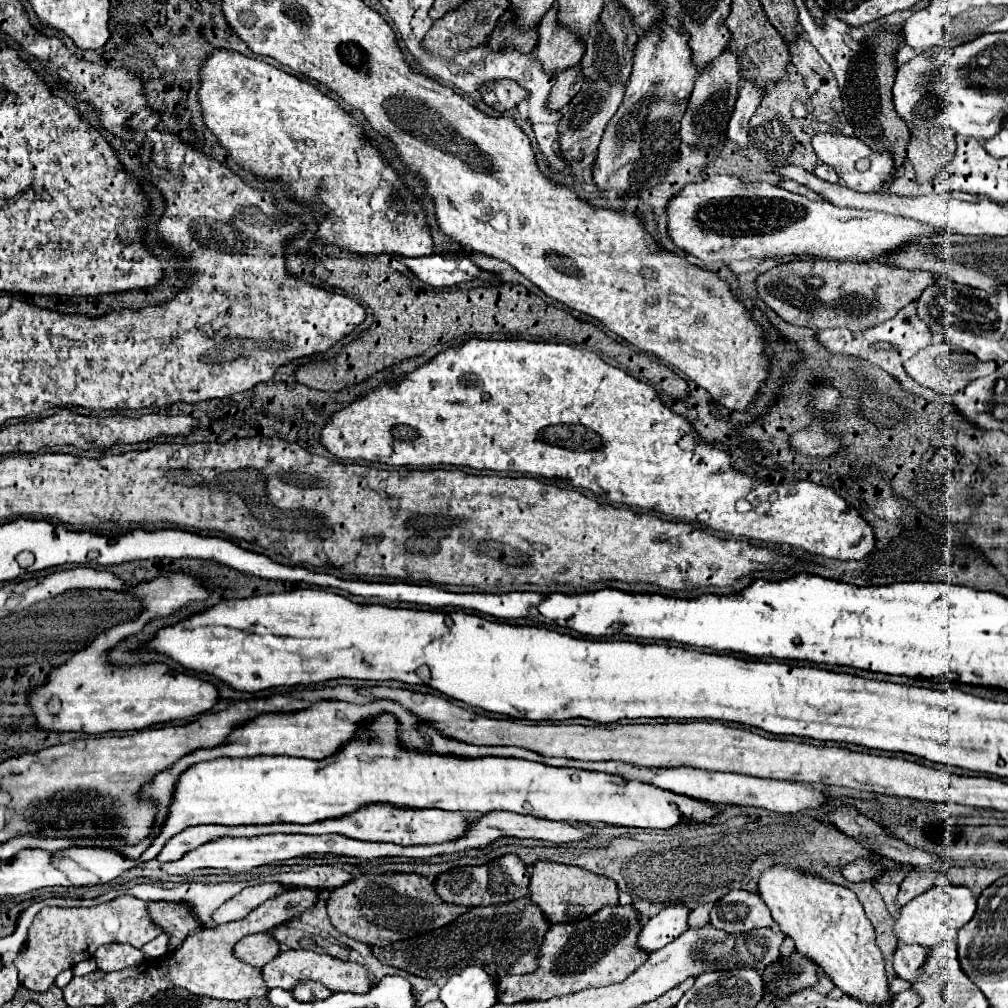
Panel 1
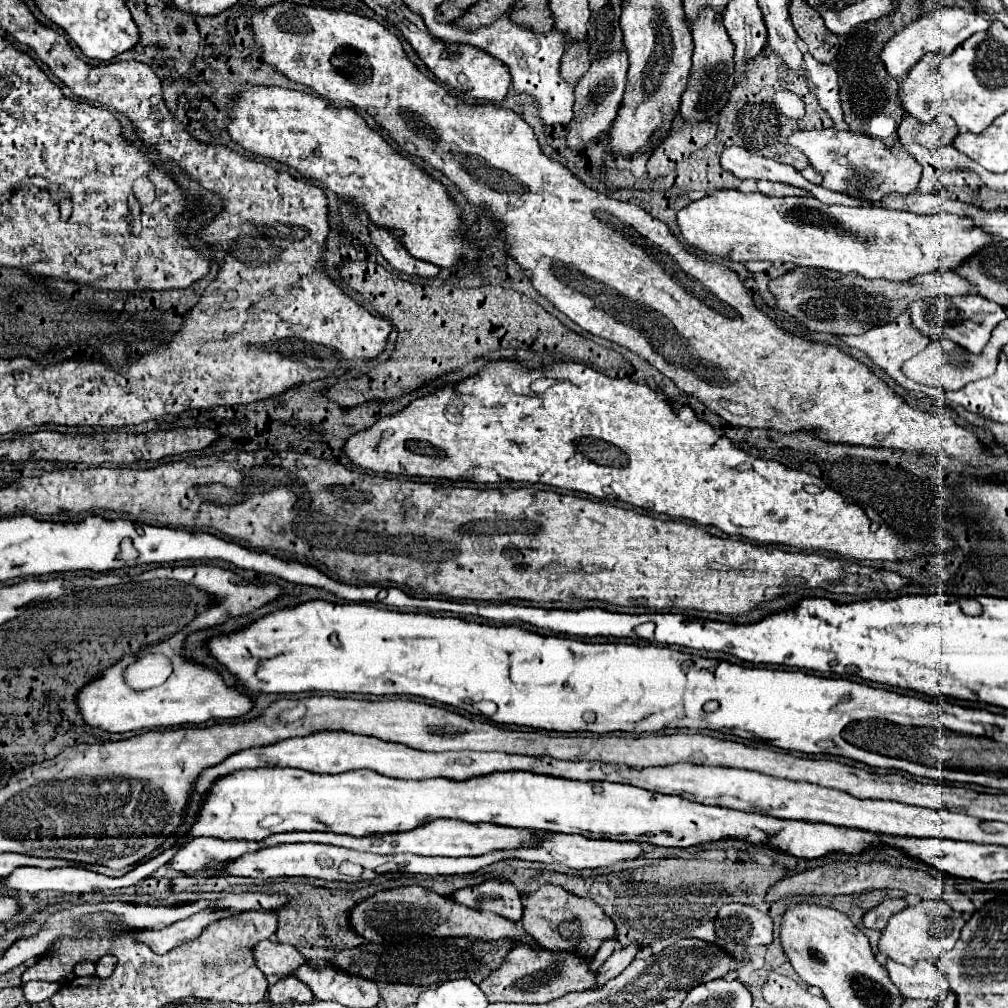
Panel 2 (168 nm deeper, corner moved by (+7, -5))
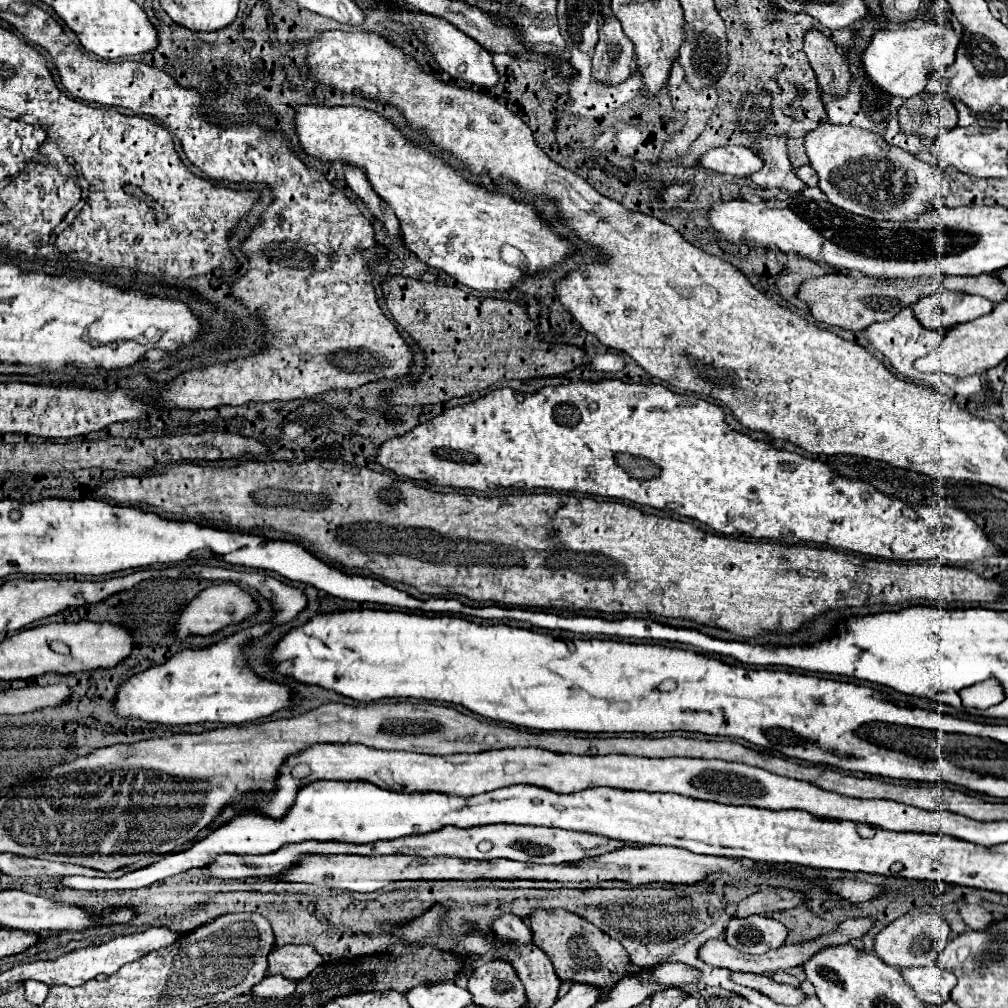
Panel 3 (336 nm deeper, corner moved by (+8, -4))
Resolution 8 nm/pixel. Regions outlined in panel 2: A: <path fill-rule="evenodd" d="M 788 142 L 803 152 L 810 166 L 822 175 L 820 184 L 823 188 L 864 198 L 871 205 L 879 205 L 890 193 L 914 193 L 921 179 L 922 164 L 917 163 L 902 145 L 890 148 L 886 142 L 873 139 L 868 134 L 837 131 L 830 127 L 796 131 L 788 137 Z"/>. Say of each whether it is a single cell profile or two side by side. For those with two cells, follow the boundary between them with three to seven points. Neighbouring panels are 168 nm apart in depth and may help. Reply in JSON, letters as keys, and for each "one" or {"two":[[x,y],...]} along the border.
{"A":"one"}

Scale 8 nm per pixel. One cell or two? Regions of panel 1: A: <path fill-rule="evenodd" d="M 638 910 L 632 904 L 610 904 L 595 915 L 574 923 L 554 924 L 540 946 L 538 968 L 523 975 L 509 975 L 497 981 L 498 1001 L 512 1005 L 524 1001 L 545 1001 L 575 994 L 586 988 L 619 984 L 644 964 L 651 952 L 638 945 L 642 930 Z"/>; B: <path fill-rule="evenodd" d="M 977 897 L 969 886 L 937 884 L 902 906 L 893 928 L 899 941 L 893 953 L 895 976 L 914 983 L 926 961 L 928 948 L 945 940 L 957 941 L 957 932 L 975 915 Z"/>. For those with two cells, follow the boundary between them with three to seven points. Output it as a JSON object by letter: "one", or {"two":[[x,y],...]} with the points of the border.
{"A":"one","B":{"two":[[899,943],[918,943],[927,948]]}}

